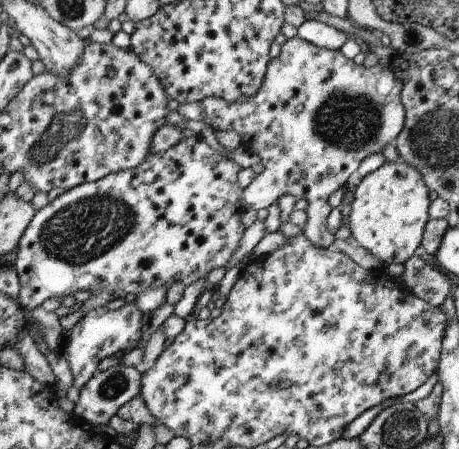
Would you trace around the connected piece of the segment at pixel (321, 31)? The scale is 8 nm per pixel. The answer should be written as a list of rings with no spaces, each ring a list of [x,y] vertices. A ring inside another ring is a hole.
[[[307,19],[302,26],[298,28],[297,36],[302,40],[307,40],[310,44],[319,45],[330,50],[340,50],[348,40],[348,36],[342,30],[330,26],[320,20]]]

